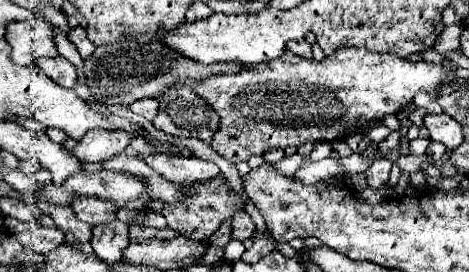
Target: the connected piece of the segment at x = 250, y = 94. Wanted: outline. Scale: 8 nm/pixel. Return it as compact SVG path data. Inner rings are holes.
M342 47L340 51L324 57L322 61L300 59L298 55L284 51L280 59L254 65L252 69L236 75L216 75L202 83L194 83L194 91L216 109L220 115L220 129L212 137L210 145L224 155L230 163L248 161L252 155L262 155L270 147L304 145L306 141L334 141L346 139L354 131L360 131L372 119L384 119L386 115L398 115L402 107L414 101L418 91L434 93L450 77L450 67L444 63L408 61L390 53L372 53L358 47Z

